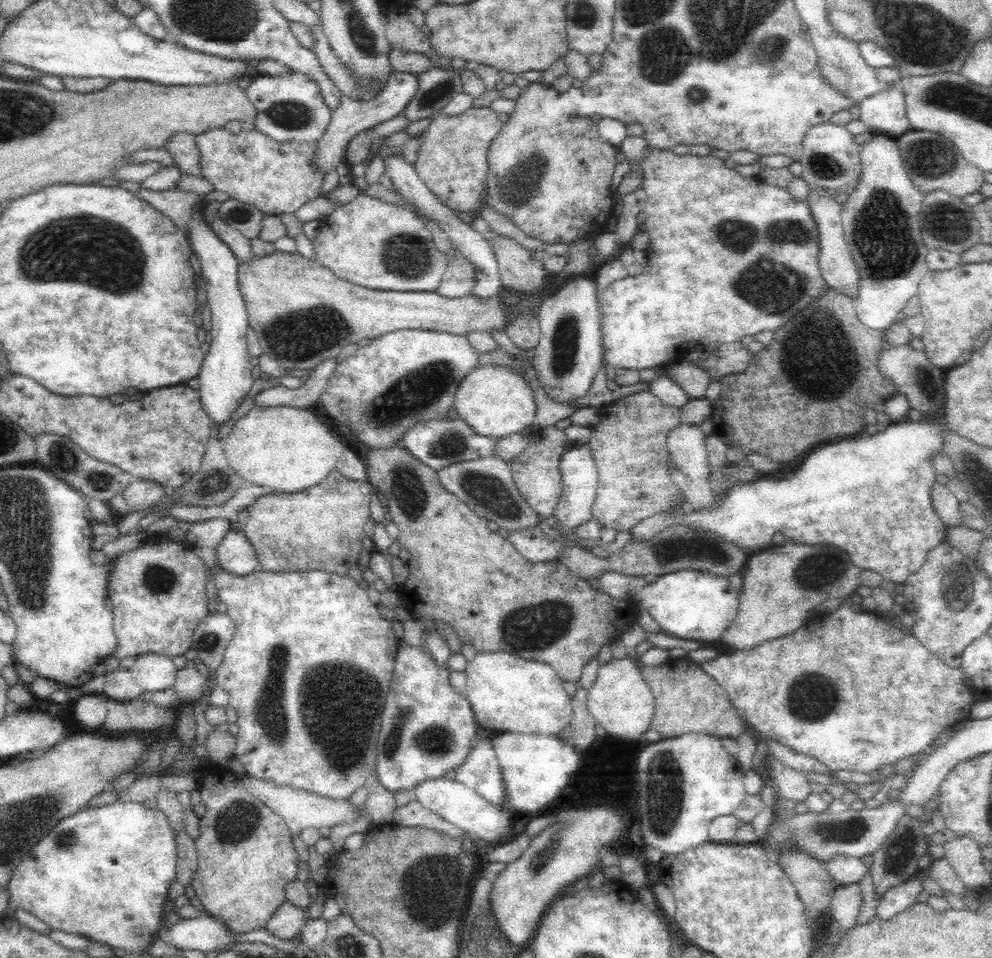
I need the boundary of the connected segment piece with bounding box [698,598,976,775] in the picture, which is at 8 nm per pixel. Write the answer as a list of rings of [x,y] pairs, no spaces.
[[[846,598],[842,606],[837,610],[827,612],[826,616],[816,624],[805,624],[790,635],[764,641],[751,649],[736,649],[728,655],[718,654],[715,658],[698,665],[725,690],[732,706],[736,708],[744,722],[760,733],[775,739],[782,746],[788,746],[800,754],[816,758],[830,771],[842,770],[871,775],[873,771],[889,772],[891,767],[902,758],[914,757],[927,746],[930,746],[945,728],[955,727],[965,719],[970,718],[971,708],[976,698],[974,691],[966,687],[962,681],[962,672],[957,668],[948,666],[935,654],[932,654],[932,651],[929,651],[914,635],[910,634],[909,629],[900,629],[888,624],[882,617],[874,616],[871,612],[853,610],[852,605],[853,603]]]

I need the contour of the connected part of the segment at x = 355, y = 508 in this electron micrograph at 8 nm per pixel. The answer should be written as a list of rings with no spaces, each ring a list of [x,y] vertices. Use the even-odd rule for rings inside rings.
[[[334,468],[320,484],[301,492],[260,496],[231,524],[252,544],[261,571],[314,570],[345,576],[359,561],[373,492],[369,481],[350,480]]]

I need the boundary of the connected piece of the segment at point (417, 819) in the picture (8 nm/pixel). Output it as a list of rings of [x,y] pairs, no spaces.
[[[415,800],[402,807],[397,807],[394,811],[392,822],[398,823],[400,826],[422,826],[438,830],[450,835],[452,838],[458,837],[460,839],[464,834],[460,828],[450,824],[450,822],[431,810],[426,810]]]

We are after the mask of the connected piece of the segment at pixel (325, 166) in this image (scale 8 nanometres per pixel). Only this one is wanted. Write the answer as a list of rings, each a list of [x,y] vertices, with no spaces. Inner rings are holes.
[[[394,71],[386,83],[386,88],[381,90],[379,95],[367,101],[358,102],[344,93],[341,93],[338,106],[331,110],[331,119],[329,120],[326,132],[319,141],[317,154],[312,160],[312,165],[320,167],[320,171],[328,174],[331,170],[335,170],[337,165],[344,161],[343,154],[349,146],[350,140],[356,137],[359,132],[373,128],[380,122],[386,122],[390,118],[394,118],[404,112],[406,105],[414,94],[418,92],[419,76],[406,72]]]

